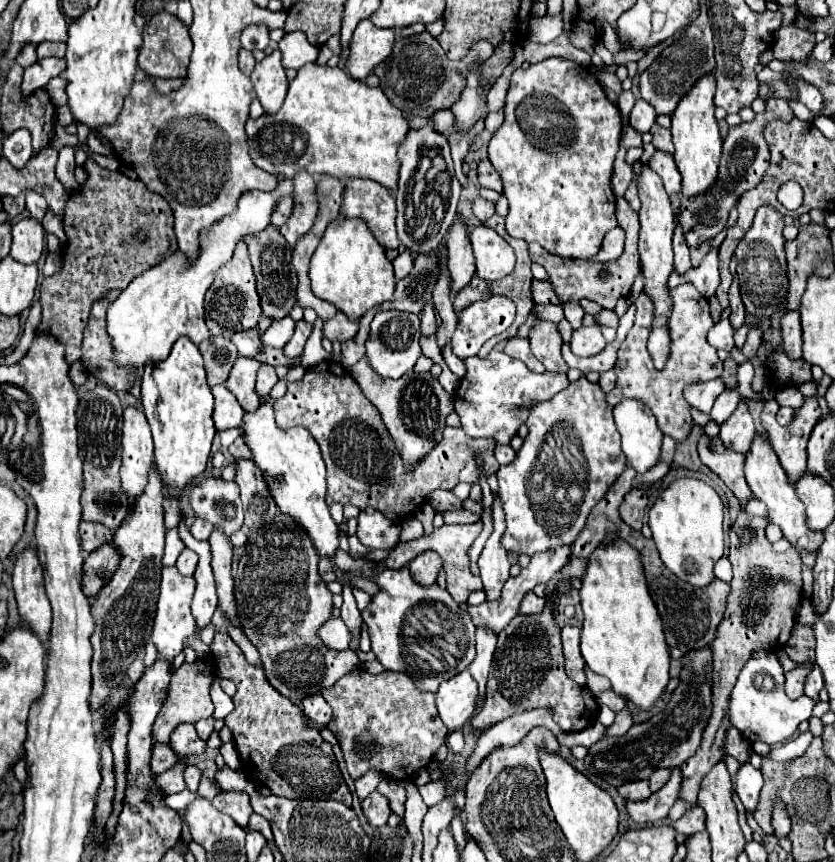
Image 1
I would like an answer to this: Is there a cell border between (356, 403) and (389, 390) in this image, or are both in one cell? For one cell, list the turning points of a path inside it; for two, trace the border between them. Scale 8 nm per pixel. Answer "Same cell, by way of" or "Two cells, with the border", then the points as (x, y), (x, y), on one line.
Two cells, with the border (348, 369), (350, 375), (360, 385), (362, 393), (378, 408), (396, 444), (400, 457)

